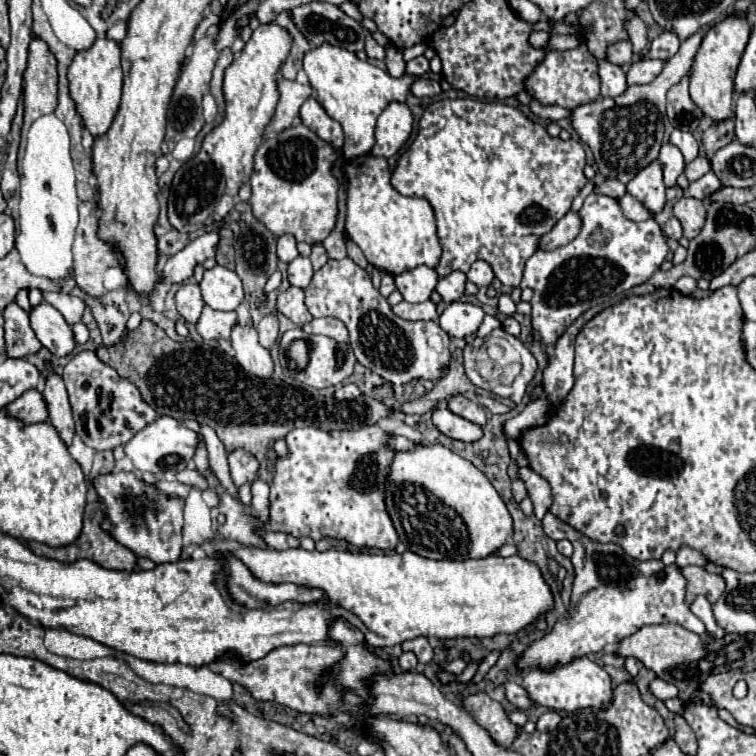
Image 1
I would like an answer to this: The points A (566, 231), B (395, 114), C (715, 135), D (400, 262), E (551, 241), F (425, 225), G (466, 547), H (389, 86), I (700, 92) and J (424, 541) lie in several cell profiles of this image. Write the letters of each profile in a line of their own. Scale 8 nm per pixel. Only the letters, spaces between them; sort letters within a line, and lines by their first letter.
A E
B
C
D F
G J
H
I

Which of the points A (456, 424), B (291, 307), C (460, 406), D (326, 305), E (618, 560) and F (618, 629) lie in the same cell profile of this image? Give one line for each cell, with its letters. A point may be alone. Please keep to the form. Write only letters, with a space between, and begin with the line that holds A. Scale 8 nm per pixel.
A
B
C
D
E F

